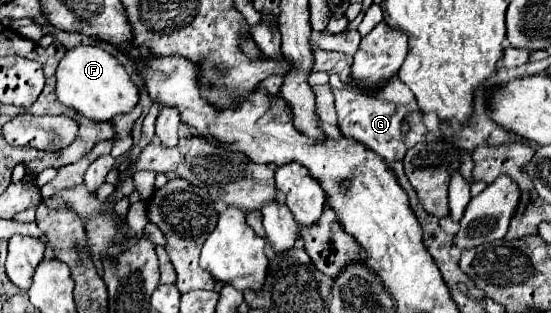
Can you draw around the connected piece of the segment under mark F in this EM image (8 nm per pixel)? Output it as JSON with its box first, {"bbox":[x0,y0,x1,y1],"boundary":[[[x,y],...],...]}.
{"bbox":[56,47,138,123],"boundary":[[[74,47],[64,55],[56,69],[56,97],[78,115],[102,123],[112,121],[116,115],[130,113],[138,103],[138,87],[108,51],[100,47]]]}

